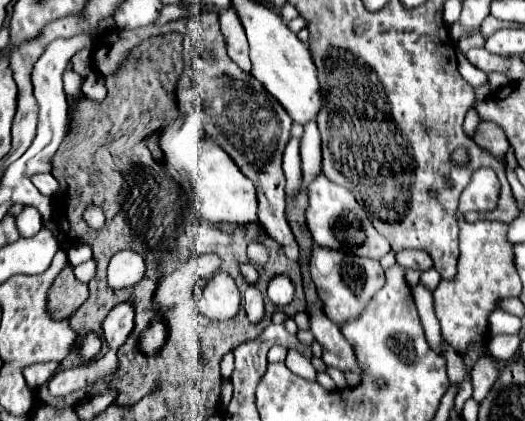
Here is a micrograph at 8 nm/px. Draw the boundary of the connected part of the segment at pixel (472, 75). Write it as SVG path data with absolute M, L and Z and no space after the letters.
M458 56L458 72L460 72L460 76L472 86L472 88L480 88L480 86L484 86L486 82L488 82L488 76L484 74L484 72L480 72L476 66L472 66L468 60L466 60L466 56Z

